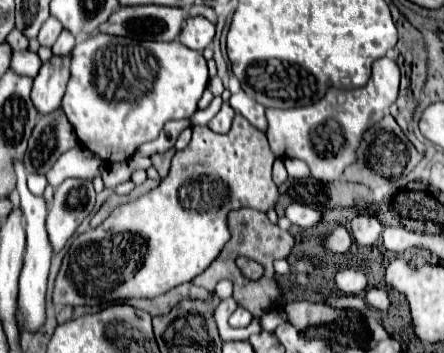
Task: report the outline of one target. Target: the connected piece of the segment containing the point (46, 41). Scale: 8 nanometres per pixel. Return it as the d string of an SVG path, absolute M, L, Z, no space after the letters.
M49 16L47 22L39 30L39 42L41 42L41 46L53 46L61 30L63 30L61 22L55 16Z

